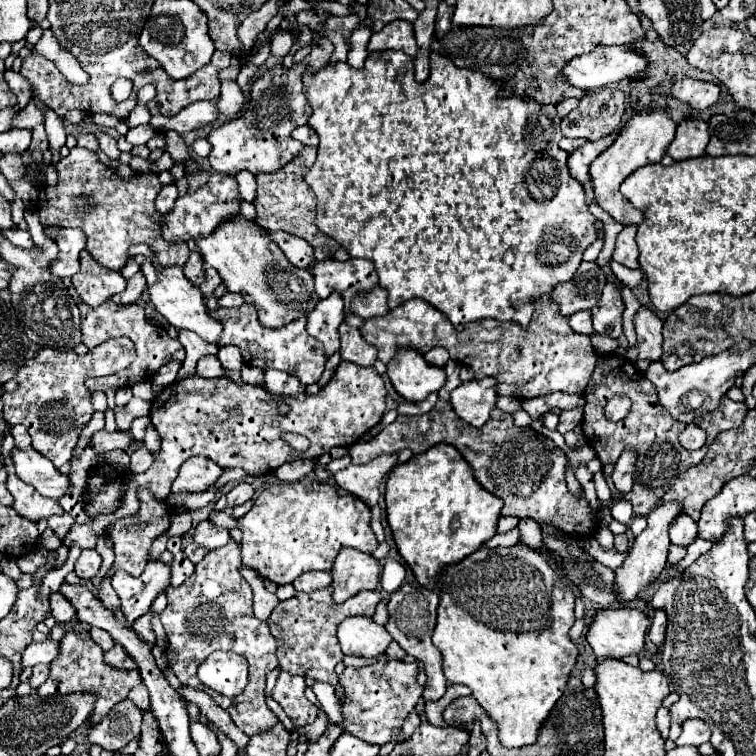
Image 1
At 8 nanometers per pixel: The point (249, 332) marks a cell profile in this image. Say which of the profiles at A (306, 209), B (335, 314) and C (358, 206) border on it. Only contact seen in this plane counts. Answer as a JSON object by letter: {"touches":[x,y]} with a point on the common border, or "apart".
{"A":"apart","B":{"touches":[314,338]},"C":"apart"}

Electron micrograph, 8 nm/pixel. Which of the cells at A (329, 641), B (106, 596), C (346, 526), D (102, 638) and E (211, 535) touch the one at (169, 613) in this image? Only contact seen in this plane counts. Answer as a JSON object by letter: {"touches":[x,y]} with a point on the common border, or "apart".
{"A":{"touches":[275,642]},"B":"apart","C":{"touches":[241,553]},"D":"apart","E":{"touches":[220,546]}}

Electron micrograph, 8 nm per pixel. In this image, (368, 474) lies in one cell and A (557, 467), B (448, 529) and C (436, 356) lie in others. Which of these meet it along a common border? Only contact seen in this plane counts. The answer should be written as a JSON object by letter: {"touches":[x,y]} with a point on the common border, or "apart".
{"A":{"touches":[374,458]},"B":{"touches":[387,473]},"C":"apart"}

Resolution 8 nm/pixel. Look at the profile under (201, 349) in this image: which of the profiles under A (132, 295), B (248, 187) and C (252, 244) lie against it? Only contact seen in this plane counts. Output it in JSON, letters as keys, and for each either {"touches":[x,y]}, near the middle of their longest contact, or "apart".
{"A":"apart","B":"apart","C":"apart"}

